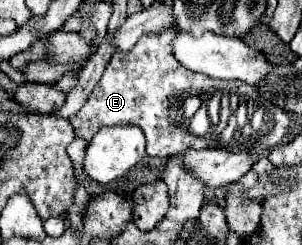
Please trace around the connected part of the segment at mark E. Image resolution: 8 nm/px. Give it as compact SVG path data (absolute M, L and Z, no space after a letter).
M168 28L162 34L148 34L138 40L138 44L130 52L114 52L102 80L90 94L88 102L82 106L82 110L70 118L70 124L74 126L74 132L78 138L90 142L92 136L106 126L116 124L134 124L142 128L146 140L148 140L148 154L156 158L174 156L186 148L208 148L208 140L192 136L186 128L176 126L174 118L170 118L168 110L174 114L178 108L176 103L180 98L188 94L206 94L214 90L222 92L242 92L244 84L238 84L236 80L214 80L206 74L192 72L184 68L172 52L172 40L176 38L178 28Z

